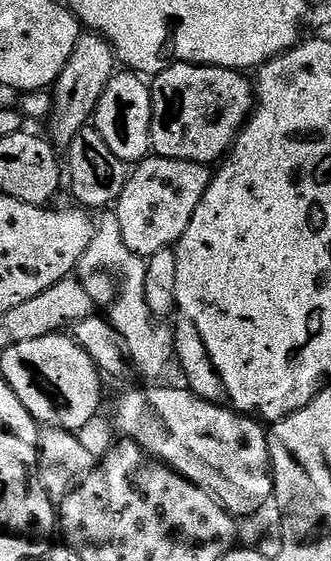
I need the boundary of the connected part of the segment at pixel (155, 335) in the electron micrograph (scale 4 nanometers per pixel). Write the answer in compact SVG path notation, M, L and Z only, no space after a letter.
M114 212L100 214L103 215L98 215L95 235L85 252L82 265L87 266L86 269L91 272L112 270L121 279L117 286L118 293L115 295L115 301L109 307L113 328L117 328L117 332L125 336L127 352L134 369L136 366L145 377L151 378L147 380L162 379L159 377L176 361L175 331L166 321L156 318L145 300L146 261L129 248L125 248L125 240L121 236L121 224Z

